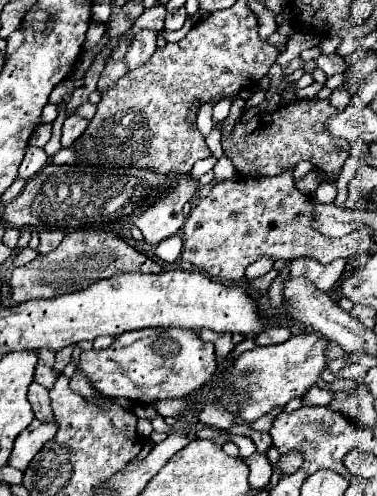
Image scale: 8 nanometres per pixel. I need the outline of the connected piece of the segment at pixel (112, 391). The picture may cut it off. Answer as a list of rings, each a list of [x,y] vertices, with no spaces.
[[[138,329],[122,333],[108,349],[84,351],[80,369],[92,379],[96,391],[106,397],[126,397],[134,403],[148,405],[152,401],[186,397],[206,385],[214,371],[216,359],[212,345],[200,341],[190,329]]]

